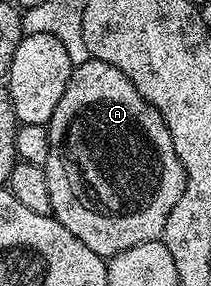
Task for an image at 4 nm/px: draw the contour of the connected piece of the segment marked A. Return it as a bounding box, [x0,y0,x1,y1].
[43,60,187,260]

